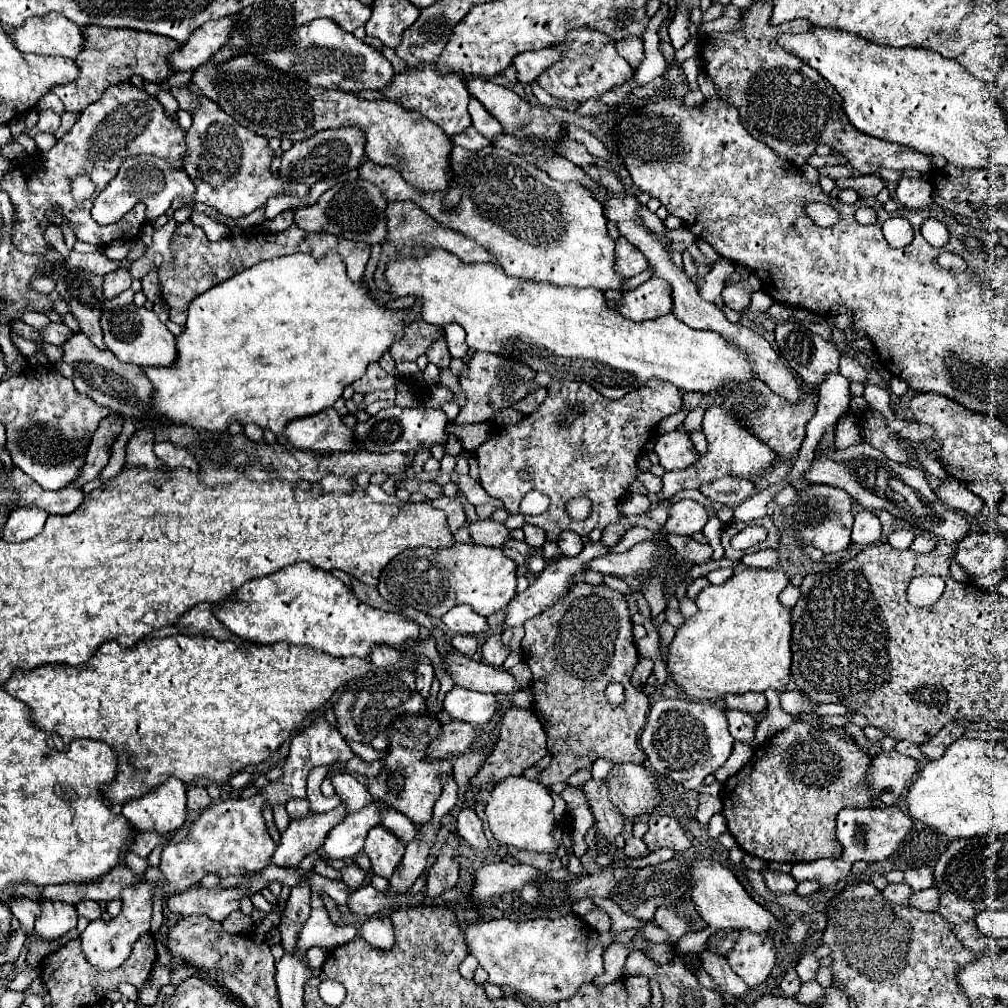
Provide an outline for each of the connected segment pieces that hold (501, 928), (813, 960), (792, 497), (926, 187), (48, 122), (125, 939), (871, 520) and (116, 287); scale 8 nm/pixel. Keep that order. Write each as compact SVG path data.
M567 913L559 919L535 919L535 921L507 921L493 919L487 923L469 923L465 929L465 939L471 955L477 957L479 965L489 973L489 983L499 987L513 987L523 991L535 1001L551 1003L563 1001L577 993L583 983L591 983L595 975L603 973L603 945L597 941L597 931L593 931L575 913Z
M805 953L805 955L799 959L797 967L795 967L801 983L813 981L815 975L817 975L817 969L819 969L819 959L817 959L815 953Z
M785 485L779 493L773 495L773 501L781 507L785 505L791 505L791 503L797 503L797 493L795 493L795 487L793 485Z
M901 177L895 199L909 209L925 209L931 203L931 185L921 177Z
M43 109L43 111L39 111L39 121L37 121L37 125L33 127L35 133L37 133L37 131L55 133L57 127L59 127L59 115L57 115L55 111L51 111L51 109Z
M143 881L139 887L131 887L131 889L123 891L123 895L121 895L123 909L121 909L121 913L115 919L111 919L111 921L103 921L103 919L91 921L87 925L87 929L83 933L79 933L81 949L83 949L85 957L87 957L87 961L93 963L95 967L103 969L103 971L119 967L131 955L133 943L143 933L147 933L150 930L153 910L152 899L153 883L151 881Z
M859 511L855 515L855 523L853 523L853 535L851 535L853 543L859 545L871 545L875 541L881 539L881 523L879 517L871 511Z
M117 269L117 271L111 271L103 277L103 295L105 299L113 299L117 297L121 291L129 289L131 287L131 273L129 269Z

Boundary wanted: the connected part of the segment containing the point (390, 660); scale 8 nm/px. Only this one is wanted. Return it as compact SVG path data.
M375 647L375 651L371 651L369 659L377 667L397 667L401 661L401 653L391 647Z

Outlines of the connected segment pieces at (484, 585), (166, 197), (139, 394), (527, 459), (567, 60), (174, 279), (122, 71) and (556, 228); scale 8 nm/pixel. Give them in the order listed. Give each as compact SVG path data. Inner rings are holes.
M457 543L451 549L407 549L399 553L381 573L377 591L395 607L413 607L431 617L443 617L453 605L471 605L479 615L503 609L515 597L515 563L501 549Z
M141 155L141 157L129 157L117 177L95 197L93 205L93 219L99 223L115 223L119 221L131 207L135 207L139 201L147 205L147 221L155 223L159 215L163 215L175 197L183 197L187 203L191 203L193 195L193 183L183 167L173 167L169 161L155 157L155 155Z
M75 333L63 343L63 357L53 363L53 369L63 377L73 379L73 385L79 393L93 399L97 405L107 409L135 415L135 419L147 417L147 399L151 399L151 383L147 383L143 369L119 361L111 351L101 351L83 333Z
M659 379L647 381L651 387L639 387L631 393L627 393L621 399L607 399L593 387L581 381L555 381L547 391L549 397L539 405L537 411L527 415L519 425L509 425L503 427L501 431L493 433L489 441L485 441L477 451L475 457L479 461L479 483L487 491L489 497L499 499L509 513L519 513L519 503L523 495L531 489L537 489L545 495L549 495L551 505L545 513L537 517L525 515L525 523L543 527L547 531L547 541L557 541L559 533L569 529L575 531L577 535L585 537L591 529L599 527L605 529L605 525L617 521L621 513L617 511L617 503L623 493L627 493L629 485L635 481L635 467L637 467L637 457L643 453L643 447L647 441L653 439L657 423L673 415L681 409L681 395L679 389L671 383L663 383ZM527 469L531 473L529 481L519 479L517 471ZM577 497L587 497L591 501L591 515L583 521L577 521L569 517L567 513L567 503Z
M583 27L567 35L563 43L563 59L555 63L555 67L549 67L547 71L543 71L535 79L535 83L557 99L583 103L587 99L597 99L611 87L621 85L631 77L633 77L633 67L617 53L615 41L597 29Z
M185 221L181 225L177 225L173 237L171 237L171 249L173 249L173 261L171 263L163 263L159 267L159 285L161 285L161 297L169 307L169 315L171 321L177 325L185 325L187 319L187 305L201 293L205 293L207 289L223 283L225 279L257 265L259 261L267 261L273 257L283 257L283 255L291 255L291 253L309 253L315 259L323 259L329 251L337 251L343 259L343 263L347 265L347 277L353 283L359 283L365 271L365 265L369 261L369 247L365 243L357 243L357 241L347 241L347 239L339 239L331 233L307 233L303 229L299 229L297 225L291 225L289 229L281 231L281 233L231 233L229 237L211 243L203 229L199 229L197 225L193 225L191 221Z
M97 25L85 27L83 37L87 45L75 59L81 71L79 79L51 89L51 93L63 101L65 111L71 113L83 111L87 105L95 103L109 85L129 81L133 75L139 75L149 83L163 83L171 75L171 69L167 69L167 55L179 47L179 43L163 35L141 33L133 29L103 29Z
M453 145L449 167L449 189L461 189L461 201L455 209L445 209L443 205L449 189L429 193L419 191L393 167L381 167L367 159L363 161L363 167L359 167L359 177L375 183L389 201L413 201L443 227L479 241L499 259L507 275L545 281L559 287L619 289L623 279L613 275L615 241L607 235L603 205L587 195L583 187L555 181L539 167L495 145L487 145L479 151L467 151Z

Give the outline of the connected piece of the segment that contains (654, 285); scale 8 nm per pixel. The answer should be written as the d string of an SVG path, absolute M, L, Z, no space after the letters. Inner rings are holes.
M653 275L643 285L625 291L619 303L607 301L607 307L631 321L649 321L671 311L671 291L667 291L667 283L663 283L663 279L655 279Z

